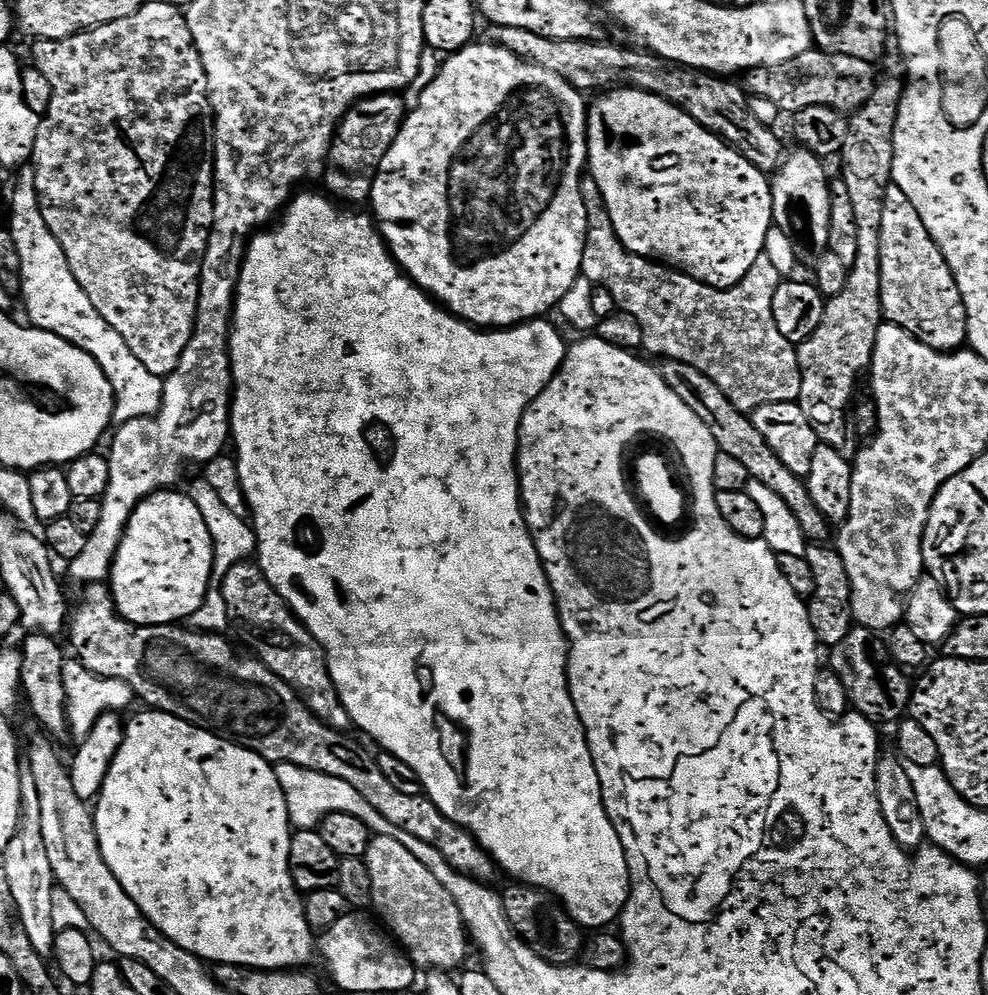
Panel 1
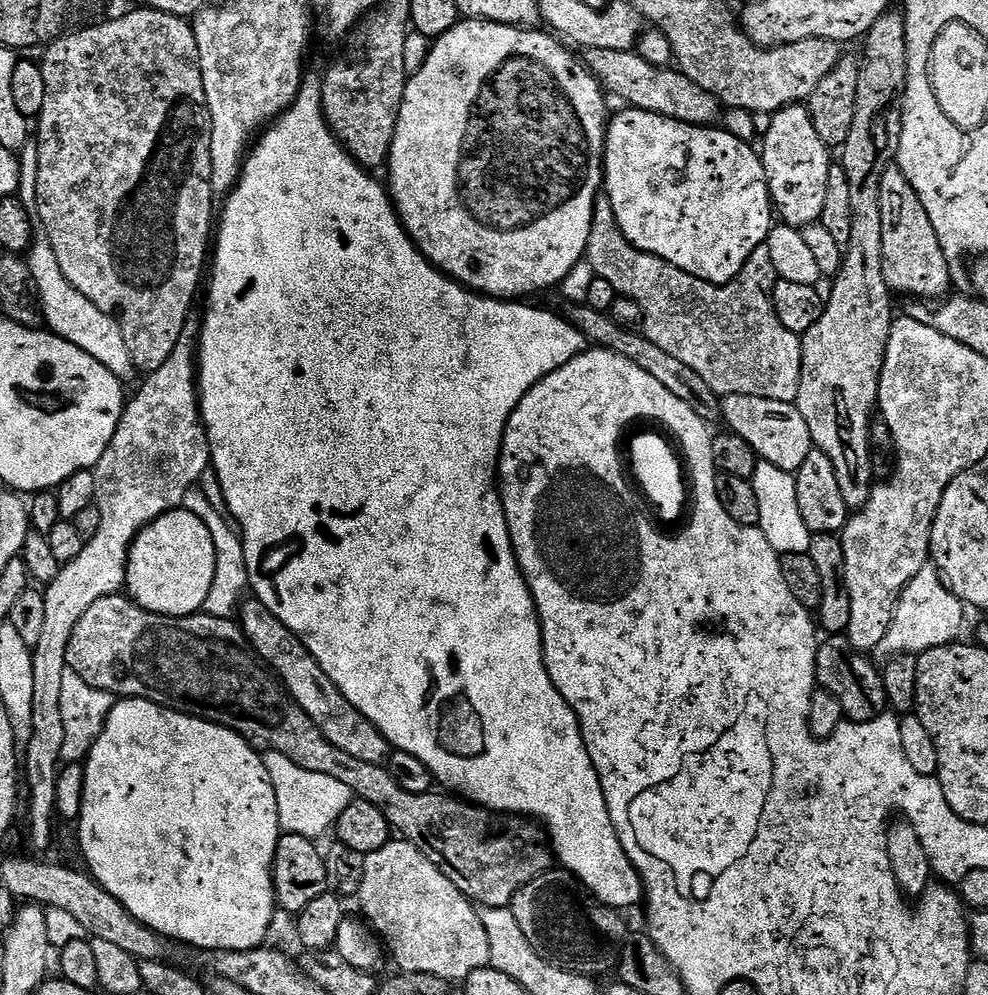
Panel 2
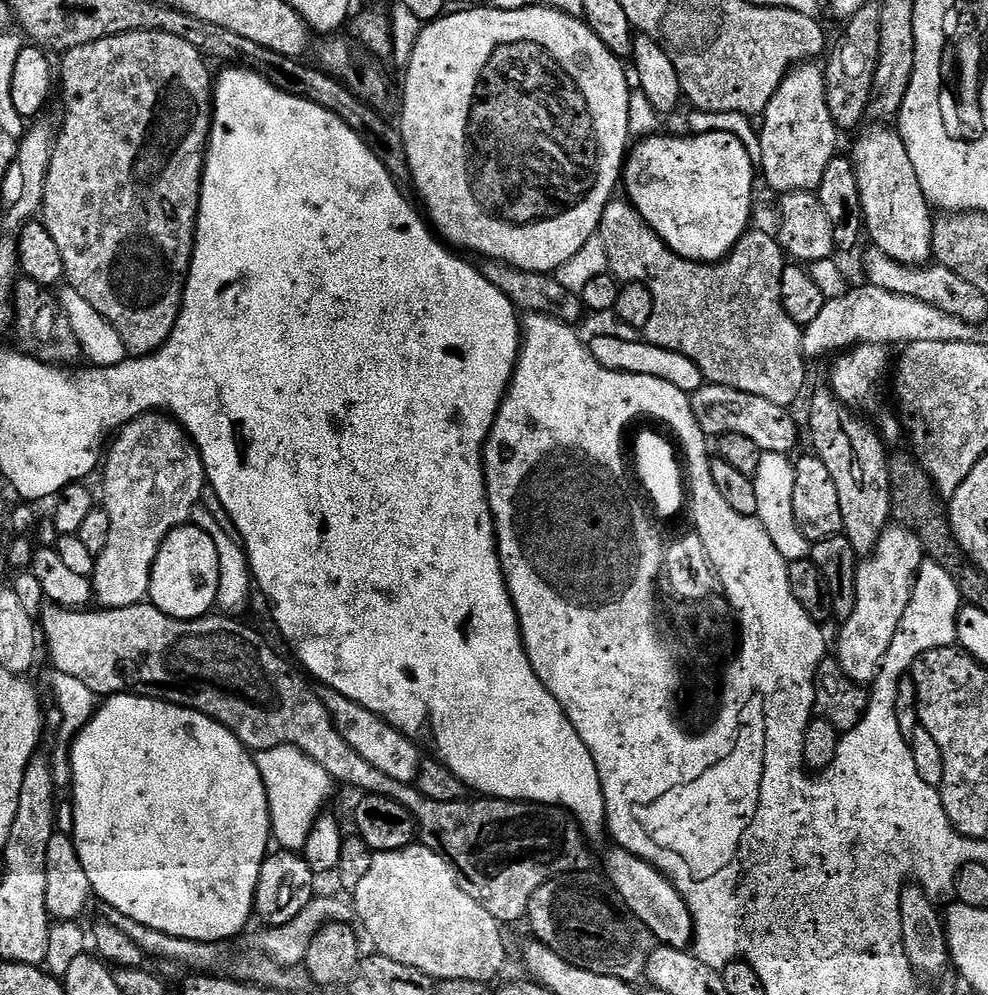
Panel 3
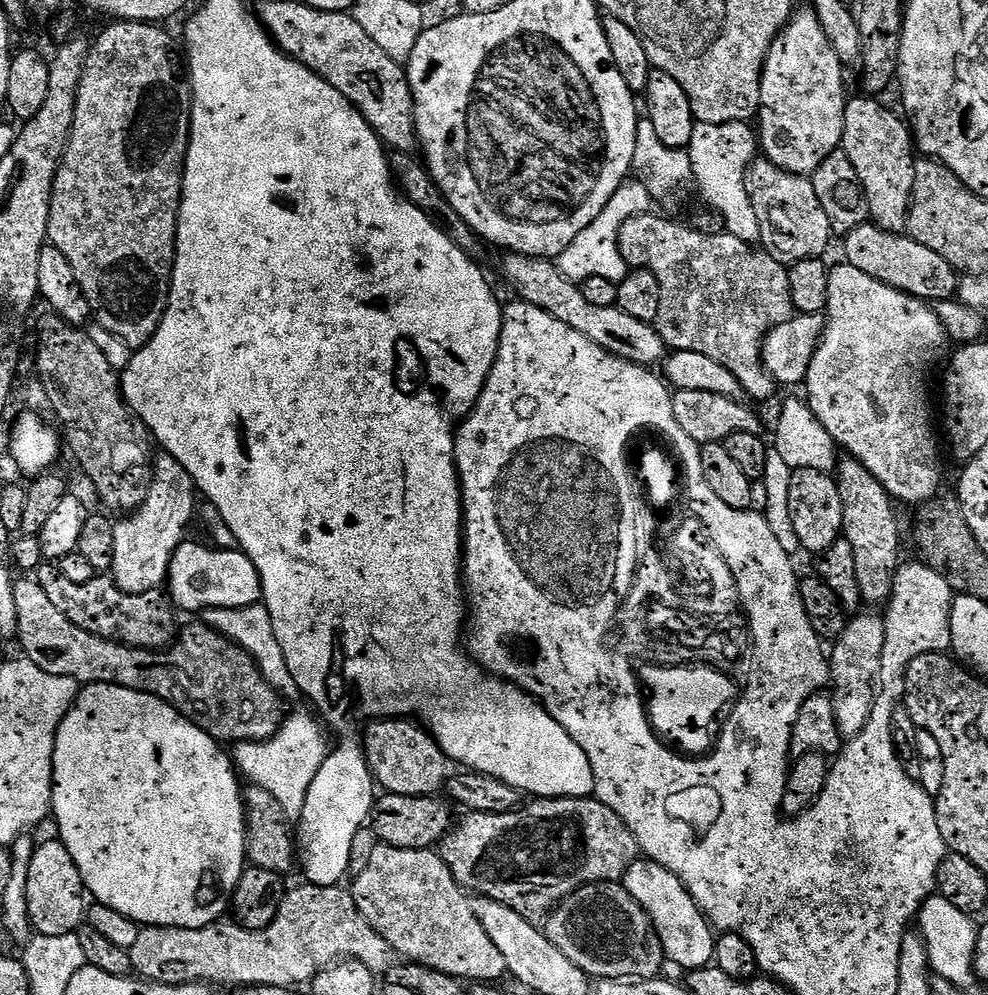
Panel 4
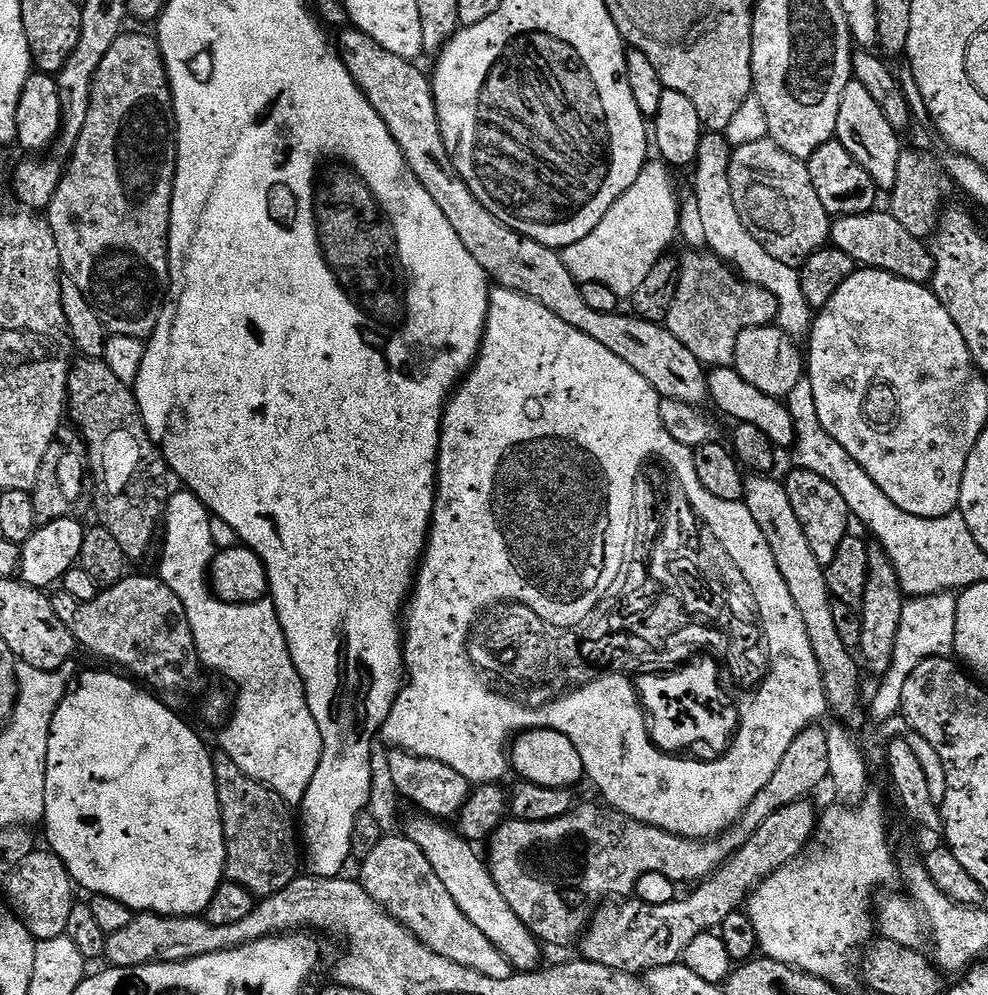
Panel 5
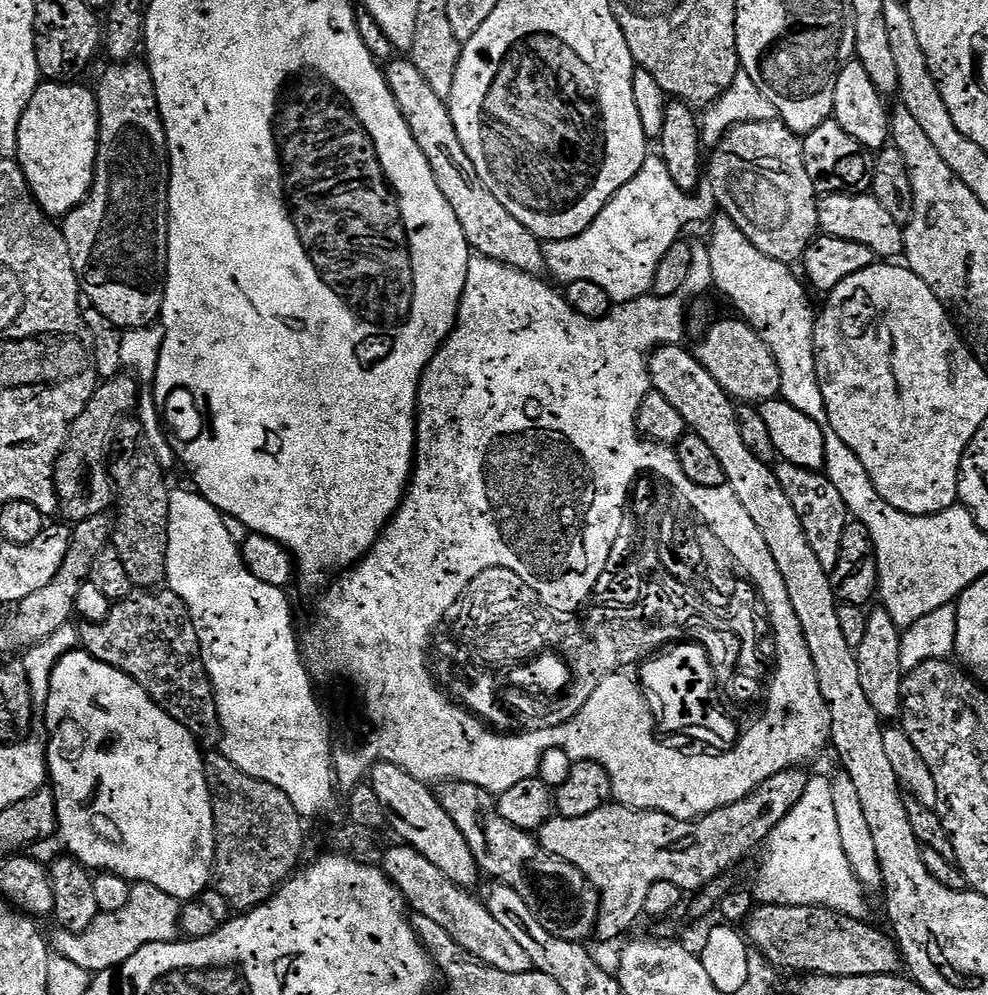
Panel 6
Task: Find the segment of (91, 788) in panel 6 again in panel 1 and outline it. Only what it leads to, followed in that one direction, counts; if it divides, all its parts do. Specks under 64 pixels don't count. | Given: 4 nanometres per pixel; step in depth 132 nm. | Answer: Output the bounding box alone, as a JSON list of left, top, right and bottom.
[94,710,314,970]

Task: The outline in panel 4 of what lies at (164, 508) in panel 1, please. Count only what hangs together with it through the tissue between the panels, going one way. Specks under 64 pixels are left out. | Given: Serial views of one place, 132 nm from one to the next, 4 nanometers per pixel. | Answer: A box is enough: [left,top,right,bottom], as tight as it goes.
[166,538,264,614]

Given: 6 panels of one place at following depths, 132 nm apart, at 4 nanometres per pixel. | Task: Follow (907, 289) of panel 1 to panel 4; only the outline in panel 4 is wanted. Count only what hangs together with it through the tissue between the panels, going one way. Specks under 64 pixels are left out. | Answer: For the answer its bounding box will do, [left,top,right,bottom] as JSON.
[842,94,917,233]

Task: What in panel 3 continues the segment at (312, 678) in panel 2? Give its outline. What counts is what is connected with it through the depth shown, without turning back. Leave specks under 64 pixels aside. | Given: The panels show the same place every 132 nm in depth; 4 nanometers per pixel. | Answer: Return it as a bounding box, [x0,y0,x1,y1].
[318,687,422,784]

